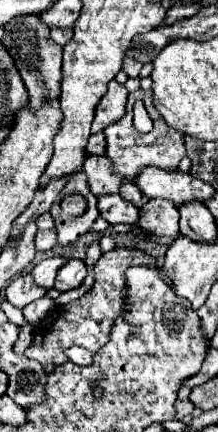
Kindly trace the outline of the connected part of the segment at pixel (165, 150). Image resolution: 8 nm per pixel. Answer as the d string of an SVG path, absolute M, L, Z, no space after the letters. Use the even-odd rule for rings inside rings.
M139 89L139 91L135 91L135 93L129 93L127 107L125 107L125 115L123 115L117 123L105 127L103 133L105 133L105 139L107 139L107 153L105 153L105 155L109 157L109 161L111 161L111 165L113 165L113 171L115 171L117 175L121 175L121 177L123 177L125 181L129 181L129 183L135 183L139 171L145 169L145 167L159 167L159 169L165 169L165 171L175 171L177 165L179 165L179 161L185 157L183 135L181 135L179 131L173 131L173 129L161 119L161 115L157 115L157 111L155 111L155 107L153 107L153 95L151 95L151 91ZM137 99L141 99L141 101L145 103L145 107L147 107L147 111L149 111L149 115L151 115L151 119L153 119L153 123L155 123L153 131L147 133L147 135L139 133L139 131L133 127L133 123L131 123L131 119L133 119L131 107L133 107L133 103L135 103Z

